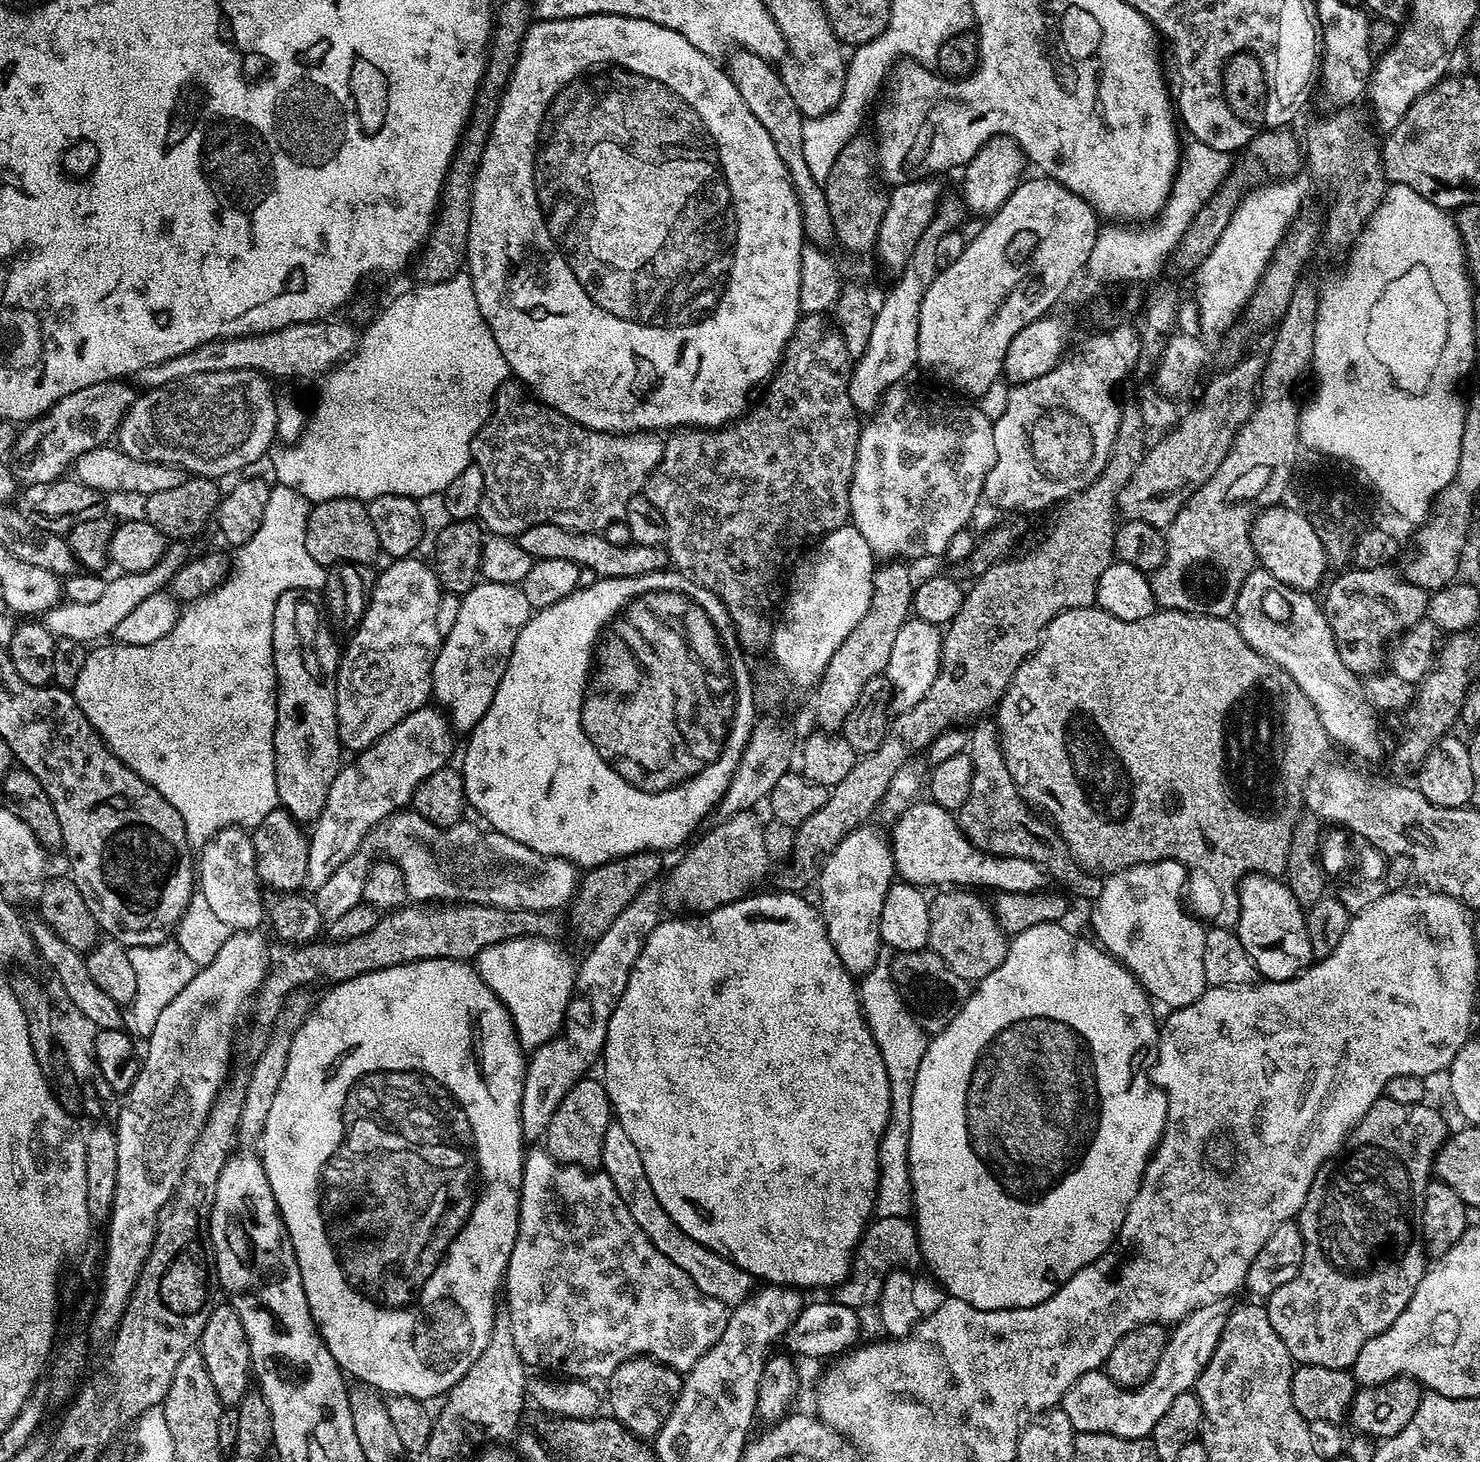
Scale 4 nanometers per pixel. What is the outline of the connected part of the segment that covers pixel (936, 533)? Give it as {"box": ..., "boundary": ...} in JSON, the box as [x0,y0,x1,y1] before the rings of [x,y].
{"box":[850,382,996,562],"boundary":[[[901,382],[898,384],[892,385],[891,388],[888,389],[887,392],[884,393],[884,397],[880,399],[880,407],[876,409],[874,415],[871,417],[872,420],[863,425],[860,441],[858,442],[858,454],[856,455],[856,465],[854,466],[854,474],[852,475],[852,486],[850,488],[851,494],[851,513],[850,520],[851,523],[855,526],[855,528],[860,531],[862,534],[862,538],[866,538],[866,542],[870,542],[870,550],[872,551],[873,557],[877,561],[880,562],[896,562],[901,558],[908,558],[904,556],[913,556],[914,559],[920,560],[923,556],[939,556],[943,557],[947,550],[947,546],[950,544],[950,540],[954,537],[960,530],[963,528],[969,527],[971,521],[971,514],[974,511],[974,506],[976,503],[982,500],[984,496],[984,483],[986,482],[986,478],[990,474],[990,470],[994,466],[994,462],[996,461],[996,451],[994,450],[994,430],[992,429],[992,425],[994,423],[993,417],[990,415],[987,416],[986,413],[983,412],[980,408],[975,408],[972,404],[963,404],[960,400],[951,400],[948,396],[939,396],[936,392],[923,392],[920,388],[907,388],[907,383]]]}

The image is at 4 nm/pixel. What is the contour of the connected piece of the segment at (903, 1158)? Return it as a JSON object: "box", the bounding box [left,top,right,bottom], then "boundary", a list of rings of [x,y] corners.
{"box":[858,965,929,1218],"boundary":[[[876,965],[870,969],[867,976],[858,986],[858,995],[862,1005],[862,1011],[865,1020],[868,1022],[868,1028],[872,1031],[874,1042],[882,1054],[882,1062],[886,1066],[886,1074],[890,1082],[890,1118],[884,1131],[884,1136],[880,1139],[880,1153],[878,1154],[878,1182],[876,1183],[876,1203],[874,1212],[876,1216],[882,1218],[902,1218],[911,1217],[914,1212],[912,1202],[912,1175],[910,1174],[910,1162],[908,1161],[908,1151],[910,1150],[910,1122],[912,1121],[912,1095],[914,1094],[914,1082],[918,1078],[918,1066],[922,1066],[922,1058],[928,1049],[929,1037],[923,1028],[912,1015],[897,981],[894,979],[893,970],[878,968]]]}

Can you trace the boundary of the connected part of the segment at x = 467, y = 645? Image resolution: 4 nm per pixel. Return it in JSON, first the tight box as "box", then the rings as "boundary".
{"box":[432,584,534,733],"boundary":[[[475,584],[463,593],[458,620],[448,636],[443,637],[440,653],[436,656],[432,671],[432,690],[439,707],[450,717],[453,729],[471,733],[488,712],[494,694],[502,682],[502,674],[508,665],[510,654],[518,634],[528,625],[534,609],[529,606],[526,594],[515,584]]]}

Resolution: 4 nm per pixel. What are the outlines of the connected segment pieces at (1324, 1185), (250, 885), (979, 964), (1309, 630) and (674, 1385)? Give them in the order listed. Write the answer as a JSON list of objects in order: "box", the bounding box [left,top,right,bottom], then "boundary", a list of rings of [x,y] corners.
[{"box":[1266,1155,1426,1369],"boundary":[[[1343,1155],[1335,1162],[1323,1164],[1320,1167],[1320,1174],[1306,1194],[1306,1202],[1300,1208],[1298,1217],[1300,1233],[1304,1239],[1304,1253],[1298,1274],[1294,1278],[1290,1278],[1290,1282],[1286,1282],[1273,1290],[1271,1296],[1267,1297],[1266,1300],[1270,1326],[1274,1326],[1278,1338],[1282,1338],[1286,1350],[1292,1355],[1293,1361],[1297,1365],[1313,1364],[1314,1366],[1351,1369],[1358,1358],[1358,1354],[1362,1354],[1362,1346],[1366,1346],[1366,1342],[1370,1342],[1370,1338],[1385,1332],[1398,1318],[1398,1314],[1402,1314],[1402,1310],[1406,1310],[1410,1298],[1414,1298],[1414,1290],[1418,1290],[1418,1282],[1422,1282],[1426,1271],[1424,1249],[1418,1243],[1420,1224],[1384,1224],[1384,1220],[1402,1220],[1402,1218],[1419,1218],[1420,1220],[1422,1218],[1422,1214],[1410,1214],[1408,1216],[1408,1214],[1398,1214],[1398,1210],[1396,1212],[1392,1210],[1394,1208],[1392,1196],[1396,1194],[1394,1186],[1412,1184],[1412,1178],[1406,1176],[1406,1172],[1402,1172],[1402,1170],[1406,1170],[1404,1164],[1356,1164],[1356,1156],[1352,1156],[1352,1160],[1347,1160]]]},{"box":[200,826,262,930],"boundary":[[[239,826],[223,828],[208,840],[201,853],[200,874],[206,880],[203,893],[212,910],[231,930],[248,930],[253,927],[252,908],[260,904],[262,881],[256,872],[256,846],[253,837]]]},{"box":[928,886,1009,982],"boundary":[[[956,886],[951,890],[940,890],[935,897],[931,897],[928,909],[930,910],[930,934],[928,935],[928,948],[943,956],[944,961],[958,974],[958,978],[966,978],[969,982],[979,982],[986,979],[1002,962],[1008,953],[1009,941],[997,920],[996,914],[990,907],[989,901],[982,897],[975,896],[975,891],[965,890]]]},{"box":[1234,566,1380,760],"boundary":[[[1257,566],[1248,573],[1246,582],[1242,582],[1234,623],[1253,650],[1285,671],[1302,688],[1302,693],[1313,703],[1331,741],[1372,760],[1380,752],[1377,713],[1368,701],[1361,677],[1350,671],[1346,662],[1342,662],[1323,607],[1314,597],[1283,584],[1274,578],[1272,572]]]},{"box":[606,1354,683,1440],"boundary":[[[645,1354],[642,1356],[636,1356],[634,1359],[630,1359],[624,1362],[622,1366],[620,1366],[619,1369],[616,1370],[614,1374],[609,1377],[606,1387],[608,1387],[608,1396],[606,1392],[606,1400],[607,1403],[608,1400],[610,1402],[610,1406],[612,1408],[612,1410],[610,1410],[611,1415],[615,1417],[618,1421],[620,1421],[625,1429],[633,1433],[639,1439],[650,1440],[653,1439],[657,1435],[657,1433],[660,1432],[661,1426],[665,1423],[668,1417],[671,1416],[672,1409],[675,1407],[676,1399],[680,1396],[680,1392],[683,1388],[683,1377],[681,1376],[681,1373],[676,1371],[676,1369],[669,1367],[669,1365],[665,1361],[658,1359],[657,1357]]]}]

